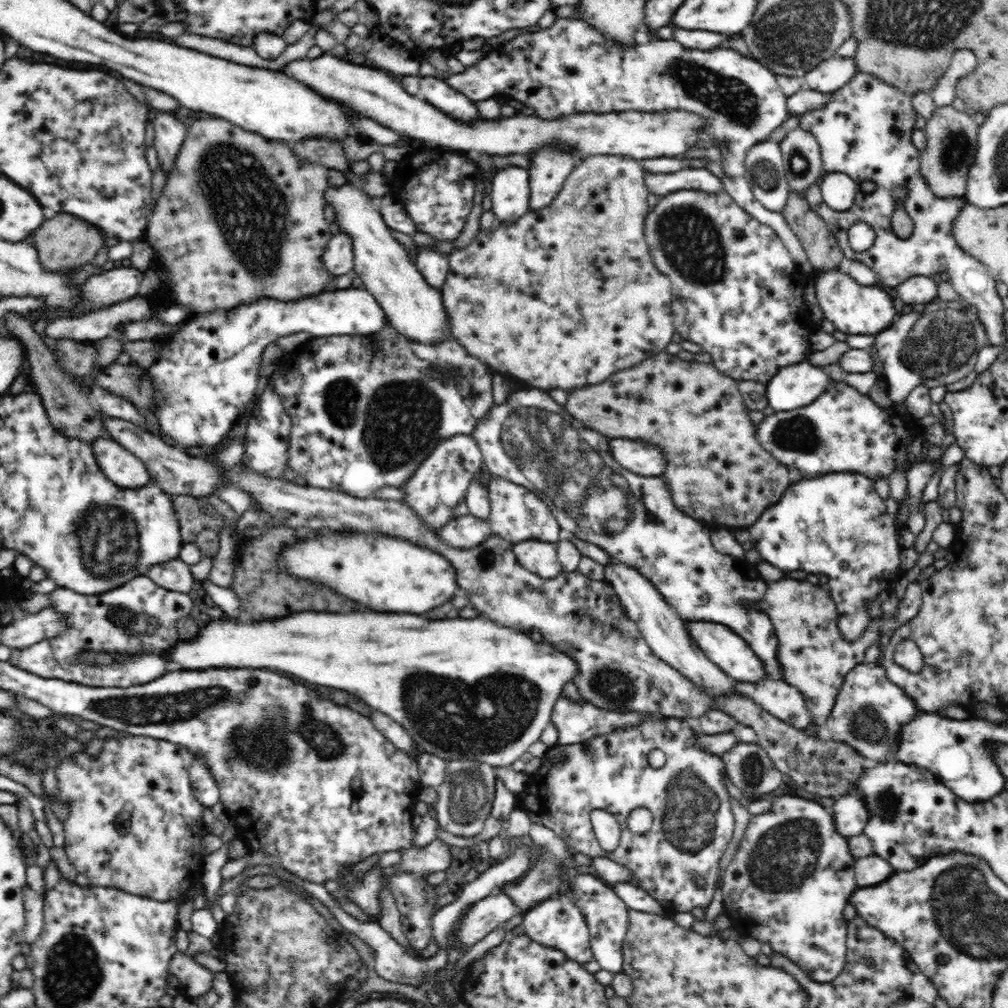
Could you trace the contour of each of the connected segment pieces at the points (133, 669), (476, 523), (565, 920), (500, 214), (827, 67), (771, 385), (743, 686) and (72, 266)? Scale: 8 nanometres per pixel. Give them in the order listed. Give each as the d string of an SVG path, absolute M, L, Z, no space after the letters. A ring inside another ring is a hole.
M136 576L126 586L112 588L104 594L82 595L63 586L56 587L50 602L61 612L67 627L58 636L36 642L24 650L10 649L10 664L40 674L42 678L60 678L84 686L138 686L164 676L168 672L166 654L178 642L176 622L186 618L194 608L188 593L166 590L148 576ZM84 650L119 652L124 658L109 665L86 665L78 657Z
M462 515L446 522L438 535L450 548L472 548L493 534L491 523L474 515Z
M571 884L559 892L557 899L546 899L539 905L528 910L523 916L523 921L519 931L522 931L532 941L538 942L542 946L550 946L563 952L570 960L574 960L584 965L594 959L592 949L590 949L591 936L584 915L576 906Z
M510 165L498 170L493 176L490 194L495 223L512 224L531 210L530 193L526 168Z
M834 56L809 70L804 77L812 90L833 93L848 84L856 72L859 70L853 58Z
M807 361L782 368L766 385L767 403L775 411L812 405L832 383L826 372Z
M766 678L757 683L735 681L734 689L790 726L806 730L811 722L809 708L802 693L785 680Z
M58 214L50 220L46 220L40 228L34 232L34 244L38 259L42 267L50 272L64 272L70 270L82 270L85 264L94 262L98 250L104 246L105 236L100 229L94 227L76 216L70 214Z

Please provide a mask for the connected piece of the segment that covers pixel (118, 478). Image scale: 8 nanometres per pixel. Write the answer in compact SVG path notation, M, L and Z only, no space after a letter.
M96 438L91 443L102 472L118 486L143 488L151 479L145 465L129 450L112 438Z

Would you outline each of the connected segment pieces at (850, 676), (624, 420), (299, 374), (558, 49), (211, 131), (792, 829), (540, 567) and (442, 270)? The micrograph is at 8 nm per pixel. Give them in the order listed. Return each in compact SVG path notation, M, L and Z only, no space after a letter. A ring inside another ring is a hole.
M858 664L844 676L840 692L836 694L836 702L825 719L822 731L836 742L847 742L870 763L877 763L884 756L894 758L902 726L916 718L916 714L920 712L922 710L904 693L904 689L888 680L886 670L880 664Z
M663 351L640 362L639 365L615 372L608 378L608 381L582 389L575 389L574 391L568 392L568 394L568 400L566 400L566 404L563 405L564 408L574 418L577 418L578 421L582 421L592 430L610 439L627 438L628 440L640 440L660 448L662 455L666 458L666 470L664 470L662 475L667 478L667 487L671 492L674 506L678 510L682 510L684 513L691 515L692 518L700 520L709 528L715 529L720 526L728 526L735 530L752 526L752 523L756 522L757 518L760 518L760 514L762 514L768 506L776 504L776 502L782 498L784 490L792 483L790 474L788 473L789 468L776 460L776 458L773 458L767 450L760 445L760 441L758 441L758 437L756 437L756 425L754 425L754 422L750 419L750 410L743 402L742 394L739 392L738 380L722 374L712 363L699 364L696 361L685 362L684 360L680 360L678 356Z
M388 321L386 326L370 335L354 335L354 336L326 336L313 337L310 342L310 356L304 356L302 364L293 365L291 370L282 368L276 369L269 377L268 386L282 399L284 409L291 418L291 438L290 448L288 449L288 467L296 474L302 476L308 485L326 490L335 490L353 497L366 498L373 496L373 493L383 486L401 487L424 460L432 454L432 446L436 446L440 440L452 438L458 434L470 434L474 432L476 424L490 412L494 406L494 396L492 394L492 375L494 371L487 364L476 359L456 341L452 335L446 340L433 346L432 344L423 344L412 339L401 337L392 324ZM426 370L447 370L450 380L443 382L438 377L432 377Z
M566 17L566 18L557 18L557 20L555 20L555 21L554 21L554 23L553 23L553 24L552 24L552 25L551 25L551 26L550 26L550 27L548 27L548 28L543 28L543 29L540 29L540 31L537 31L537 32L531 32L531 31L530 31L530 32L526 32L526 33L524 33L524 34L522 34L522 35L517 35L517 36L516 36L516 37L515 37L515 38L513 38L513 39L511 39L511 40L509 40L509 41L506 41L506 42L505 42L505 43L504 43L504 44L503 44L503 45L500 45L500 46L499 46L499 47L498 47L498 48L497 48L497 49L495 49L495 50L492 50L492 51L491 51L491 52L489 52L489 53L487 53L487 54L486 54L486 55L485 55L485 56L484 56L484 57L483 57L483 58L482 58L482 59L480 59L480 60L479 60L479 61L478 61L478 62L477 62L477 63L475 63L475 64L473 64L473 65L472 65L472 66L468 66L468 67L466 67L466 68L465 68L465 71L463 71L463 72L461 72L461 73L456 73L456 74L451 74L451 75L445 75L445 77L443 77L443 79L444 79L444 80L445 80L445 81L446 81L446 82L447 82L447 85L448 85L448 86L451 86L451 87L452 87L452 88L454 88L454 90L457 90L457 91L458 91L458 92L461 92L461 93L462 93L462 94L464 94L464 96L467 96L467 97L468 97L468 98L469 98L469 99L470 99L470 100L472 100L472 101L476 101L476 100L486 100L486 98L491 98L491 97L494 97L494 96L495 96L495 95L496 95L496 94L498 94L498 93L504 93L504 92L506 92L506 93L507 93L507 92L510 92L510 93L511 93L511 95L512 95L512 98L516 98L516 99L517 99L517 100L519 100L519 101L520 101L520 102L522 102L522 103L523 103L523 104L524 104L524 105L525 105L525 106L531 106L531 107L532 107L532 108L534 108L534 110L535 110L535 116L536 116L536 117L540 117L540 118L542 118L542 119L558 119L558 118L561 118L561 117L564 117L564 116L567 116L567 115L570 115L570 114L574 114L574 112L584 112L584 111L592 111L592 112L595 112L595 113L596 113L596 114L598 114L598 113L600 113L600 112L624 112L624 111L638 111L638 112L649 112L649 113L662 113L662 112L664 112L664 111L669 111L669 110L670 110L670 109L674 109L674 110L676 110L676 109L680 109L680 110L682 110L682 111L686 111L686 112L690 112L690 113L694 113L694 114L696 114L696 115L697 115L697 117L698 117L698 118L702 118L702 119L703 119L703 120L705 120L705 122L706 122L706 125L707 125L707 126L706 126L706 127L705 127L705 128L704 128L704 129L702 129L702 130L700 130L700 132L698 132L698 134L701 134L701 136L703 136L703 135L704 135L704 134L706 134L706 136L708 136L708 138L710 138L710 140L713 140L713 141L714 141L714 145L715 145L715 146L717 146L717 147L719 147L719 148L720 148L720 149L721 149L721 152L723 152L723 157L722 157L722 158L721 158L721 165L720 165L720 166L721 166L721 167L722 167L722 171L724 171L724 176L722 176L722 178L721 178L721 181L722 181L722 182L723 182L723 185L724 185L724 186L725 186L725 191L726 191L726 192L728 192L728 194L730 194L730 196L731 196L731 198L732 198L732 199L733 199L733 200L734 200L734 201L735 201L735 203L736 203L736 204L738 204L738 205L739 205L739 206L740 206L740 207L741 207L741 208L742 208L742 209L744 209L744 210L745 210L745 211L746 211L746 212L747 212L747 213L748 213L748 214L749 214L749 215L750 215L750 216L752 216L752 217L753 217L753 218L754 218L754 219L755 219L755 220L759 220L759 221L760 221L760 222L762 222L762 224L766 224L766 225L768 225L768 226L770 226L770 228L773 228L773 229L774 229L774 230L775 230L775 231L776 231L776 234L777 234L777 235L778 235L778 236L779 236L779 237L780 237L780 240L781 240L781 241L782 241L782 242L783 242L783 243L784 243L784 246L785 246L785 247L786 247L786 248L787 248L787 251L788 251L788 252L789 252L789 253L790 253L790 256L791 256L791 257L792 257L792 260L793 260L793 261L794 261L794 264L795 264L795 268L796 268L796 270L797 270L797 271L799 271L799 272L802 272L802 273L803 273L803 274L804 274L804 275L805 275L805 277L809 277L809 276L812 276L812 275L813 275L813 273L814 273L814 270L813 270L813 266L812 266L812 265L811 265L811 264L810 264L810 261L809 261L809 260L808 260L808 257L807 257L807 254L806 254L806 251L805 251L805 250L804 250L804 247L803 247L803 246L802 246L802 243L801 243L801 242L800 242L800 239L799 239L799 238L798 238L798 237L797 237L797 236L796 236L796 235L795 235L795 234L794 234L794 232L792 232L792 229L791 229L791 228L790 228L790 225L789 225L789 224L788 224L788 221L787 221L787 220L786 220L786 219L785 219L785 218L784 218L784 215L783 215L783 214L782 214L782 213L781 213L781 212L772 212L772 211L769 211L769 210L768 210L768 209L767 209L767 208L764 208L764 207L763 207L763 206L762 206L762 203L761 203L761 202L758 202L758 200L756 200L756 197L755 197L755 196L754 196L754 195L753 195L753 192L752 192L752 191L751 191L751 186L750 186L750 185L749 185L749 182L748 182L748 181L747 181L747 180L746 180L746 173L747 173L747 170L746 170L746 169L745 169L745 164L744 164L744 161L745 161L745 154L746 154L746 153L747 153L747 152L748 152L748 150L750 150L750 149L751 149L751 148L752 148L752 147L753 147L753 146L754 146L754 145L755 145L755 144L758 144L758 143L759 143L759 142L762 142L762 141L766 141L766 140L768 140L768 138L769 138L769 135L770 135L770 133L771 133L771 132L772 132L772 131L773 131L773 130L776 130L776 129L777 129L777 128L778 128L778 127L780 127L780 126L782 126L782 124L784 124L784 122L786 122L786 121L787 121L787 120L788 120L788 119L789 119L789 117L790 117L790 115L789 115L789 112L788 112L788 105L787 105L787 98L788 98L788 96L787 96L787 95L786 95L786 94L784 94L784 93L783 93L783 92L782 92L782 91L781 91L781 90L780 90L780 87L779 87L779 84L778 84L778 83L777 83L777 80L776 80L776 75L775 75L775 74L774 74L774 73L773 73L773 72L772 72L772 71L771 71L771 70L770 70L770 69L769 69L769 68L768 68L768 67L767 67L767 66L764 66L764 65L763 65L763 64L762 64L762 63L761 63L761 62L760 62L760 61L757 61L757 60L756 60L756 59L755 59L755 58L753 58L753 59L748 59L748 58L747 58L747 57L744 57L744 55L741 55L741 54L740 54L740 53L738 53L738 51L735 51L735 50L734 50L734 49L730 49L730 48L726 48L726 47L718 47L718 48L715 48L715 49L712 49L712 50L704 50L704 51L701 51L701 50L698 50L698 49L694 49L694 48L686 48L686 47L685 47L685 46L682 46L682 45L681 45L681 44L680 44L680 43L679 43L679 42L676 42L676 40L674 40L674 39L671 39L671 40L666 40L666 39L660 39L660 38L656 38L656 39L651 39L651 40L650 40L650 41L649 41L649 42L647 42L647 43L645 43L645 44L636 44L636 45L635 45L635 46L620 46L620 45L619 45L619 44L616 44L616 43L615 43L615 42L612 42L612 41L611 41L611 40L608 40L608 39L607 39L607 38L604 38L604 37L603 37L603 36L602 36L602 35L601 35L601 34L600 34L600 33L599 33L599 32L598 32L598 31L597 31L597 30L596 30L596 29L595 29L595 28L594 28L594 27L593 27L593 26L590 26L590 25L589 25L589 24L588 24L588 23L587 23L587 22L584 22L584 21L583 21L583 20L580 20L580 19L579 19L579 18L576 18L576 19L573 19L573 18L571 18L571 17ZM724 138L727 138L727 139L728 139L728 140L730 140L730 144L731 144L731 145L730 145L730 146L729 146L729 149L726 149L726 147L723 147L723 146L720 146L720 145L719 145L719 146L718 146L718 144L715 144L715 143L716 143L716 141L720 141L720 142L722 142L722 140L723 140L723 139L724 139Z
M210 117L197 120L188 127L188 134L180 152L176 156L174 168L168 172L164 188L157 200L157 205L148 216L147 226L143 237L152 249L156 249L156 265L160 271L164 271L164 282L159 290L147 296L153 308L165 303L172 306L187 306L191 308L189 317L195 317L198 313L215 313L221 310L230 310L240 305L249 305L260 299L274 299L277 301L297 301L304 297L311 297L321 292L334 290L328 289L328 284L336 276L332 276L323 268L323 254L328 241L333 237L330 224L324 219L325 190L329 187L328 172L330 169L320 163L308 162L298 158L291 149L291 144L268 140L260 134L250 130L244 130L239 126L232 125L224 119Z
M794 794L772 795L769 812L753 815L724 876L723 912L740 937L768 943L772 951L793 960L816 982L832 982L845 965L847 923L844 908L856 892L855 863L848 839L836 832L828 801L812 802Z
M526 540L516 542L512 546L517 561L530 572L540 575L542 578L556 578L563 572L555 543L540 542L539 540Z
M418 246L415 265L427 279L427 283L436 290L442 290L442 284L446 280L449 271L447 254L432 251L430 246Z

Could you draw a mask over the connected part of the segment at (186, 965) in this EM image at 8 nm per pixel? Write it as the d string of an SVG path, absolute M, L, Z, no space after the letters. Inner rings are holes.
M177 951L170 961L169 972L178 978L188 998L196 999L213 990L214 973L194 961L192 955Z

